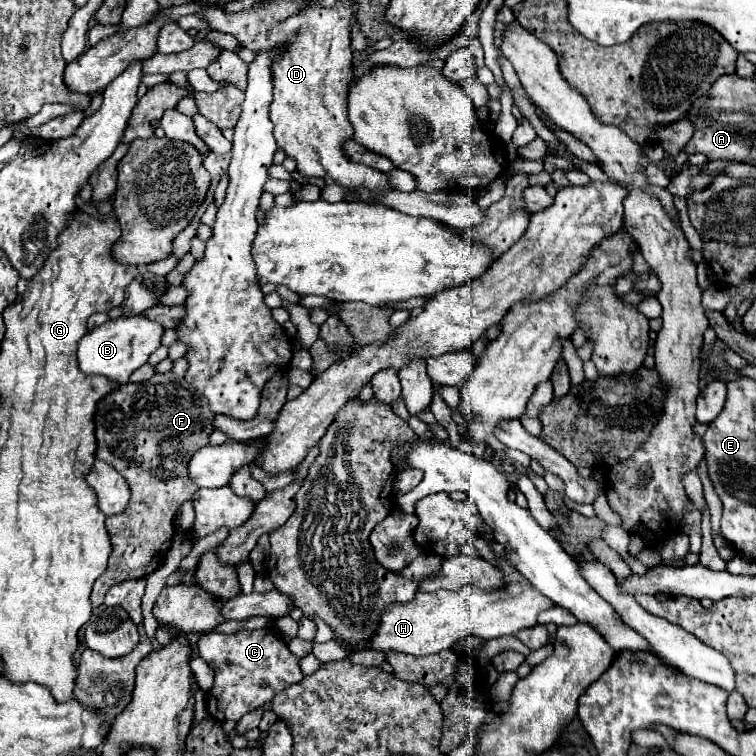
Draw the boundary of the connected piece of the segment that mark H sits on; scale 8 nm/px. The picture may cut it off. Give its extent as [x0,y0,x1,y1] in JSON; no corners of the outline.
[364,584,554,656]

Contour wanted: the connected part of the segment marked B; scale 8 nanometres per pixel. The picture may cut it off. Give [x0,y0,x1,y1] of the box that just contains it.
[78,316,164,384]

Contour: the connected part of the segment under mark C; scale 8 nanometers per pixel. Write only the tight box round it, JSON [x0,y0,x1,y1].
[198,630,304,722]

